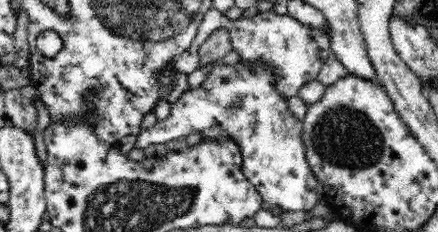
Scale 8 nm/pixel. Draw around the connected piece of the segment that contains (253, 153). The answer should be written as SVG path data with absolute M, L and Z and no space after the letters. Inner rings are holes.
M240 60L234 65L220 63L209 72L205 80L198 88L184 91L175 103L170 106L170 113L164 120L159 120L153 127L144 129L137 135L136 148L150 147L152 144L166 144L180 137L188 137L191 134L202 135L204 140L229 136L240 145L242 150L242 164L244 175L248 181L258 189L264 201L271 205L279 206L284 211L308 211L312 210L320 200L316 197L317 178L309 167L305 158L305 150L302 143L303 121L298 120L288 110L286 96L275 90L275 78L273 68L268 64L259 63L256 68L248 67ZM232 107L237 107L236 112Z

